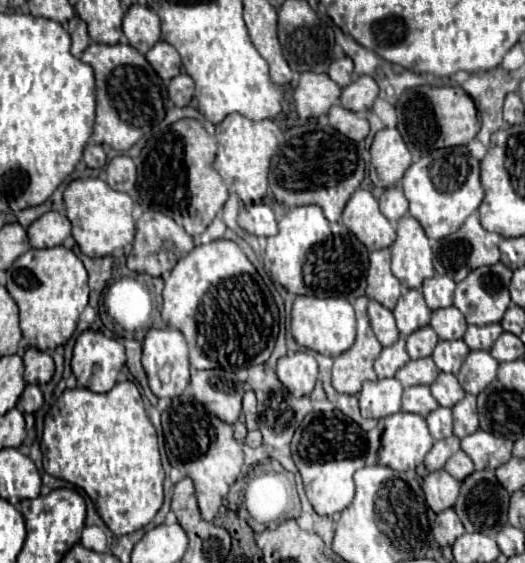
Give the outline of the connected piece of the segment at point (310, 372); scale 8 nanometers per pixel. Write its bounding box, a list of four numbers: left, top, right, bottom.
[276,352,318,396]

